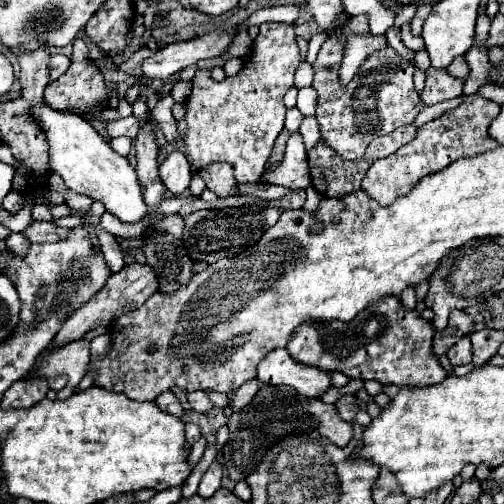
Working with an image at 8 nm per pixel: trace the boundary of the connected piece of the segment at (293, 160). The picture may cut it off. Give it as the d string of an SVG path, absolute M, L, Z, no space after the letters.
M296 131L287 141L285 156L272 173L264 173L264 179L268 183L284 185L290 189L306 189L310 185L310 171L308 171L308 159L302 143L302 135Z

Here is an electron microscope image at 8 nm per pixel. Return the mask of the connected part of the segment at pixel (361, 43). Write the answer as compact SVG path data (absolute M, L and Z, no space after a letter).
M342 31L344 39L340 39L344 43L344 55L342 55L342 63L340 63L340 87L346 87L354 75L360 71L360 67L364 65L364 61L368 59L368 55L372 55L378 49L388 47L388 41L384 35L372 35L372 33L350 33L346 35Z

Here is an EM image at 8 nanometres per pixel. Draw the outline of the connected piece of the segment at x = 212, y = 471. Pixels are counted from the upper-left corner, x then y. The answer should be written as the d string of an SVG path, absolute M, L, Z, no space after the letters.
M214 459L212 465L208 467L208 471L204 473L200 487L198 487L198 495L200 497L212 497L216 489L220 489L220 479L222 479L222 465Z

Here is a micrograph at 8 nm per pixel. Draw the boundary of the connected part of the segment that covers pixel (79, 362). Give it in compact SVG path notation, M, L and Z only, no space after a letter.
M80 339L68 343L64 349L56 349L50 355L42 359L38 365L38 371L30 375L30 379L38 377L56 377L56 375L68 375L70 389L76 389L80 379L86 375L90 365L91 341Z

